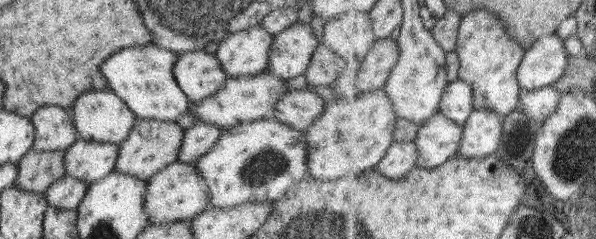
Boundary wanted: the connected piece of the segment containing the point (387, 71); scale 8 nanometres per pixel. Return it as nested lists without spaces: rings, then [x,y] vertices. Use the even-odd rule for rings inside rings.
[[[381,38],[370,55],[363,60],[360,85],[364,91],[385,89],[394,68],[400,65],[402,49],[399,39]]]

